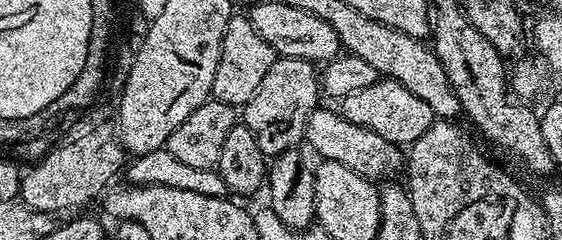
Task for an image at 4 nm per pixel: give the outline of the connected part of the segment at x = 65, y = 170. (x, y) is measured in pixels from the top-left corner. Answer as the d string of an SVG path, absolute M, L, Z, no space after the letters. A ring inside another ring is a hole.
M99 127L96 129L96 131L87 131L84 133L84 135L79 135L76 137L76 139L71 139L68 141L68 143L63 143L60 145L60 147L55 147L52 149L51 152L48 153L47 156L44 157L43 160L40 161L39 164L36 165L35 168L32 169L31 172L26 172L26 174L23 175L23 184L19 186L19 193L22 199L22 202L26 203L27 206L32 207L35 211L44 211L45 214L52 216L52 217L58 217L59 214L62 213L62 211L73 211L69 213L75 213L78 211L75 211L78 209L78 207L83 207L86 205L86 203L91 203L100 198L104 194L104 191L107 188L110 188L112 186L113 180L111 178L114 177L115 174L120 174L121 168L124 166L125 163L125 152L123 150L123 144L119 142L116 132L114 130L111 131L107 127Z

